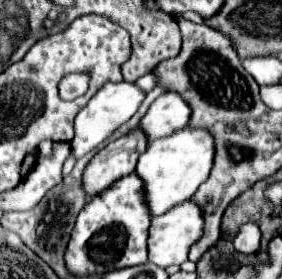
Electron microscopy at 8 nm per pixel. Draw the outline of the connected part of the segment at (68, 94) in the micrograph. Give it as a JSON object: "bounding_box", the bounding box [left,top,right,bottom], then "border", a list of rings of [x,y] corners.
{"bounding_box":[59,72,87,100],"border":[[[83,72],[67,74],[59,82],[59,94],[63,100],[75,100],[77,96],[83,96],[85,92],[87,92],[87,74]]]}

